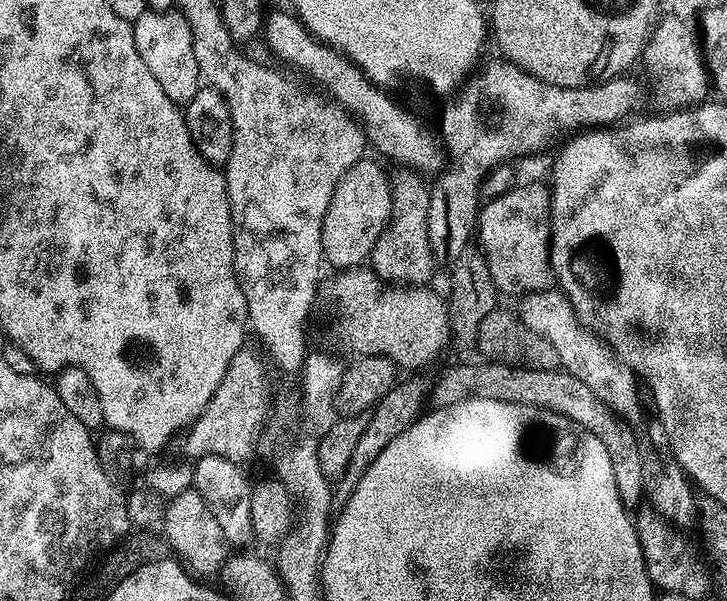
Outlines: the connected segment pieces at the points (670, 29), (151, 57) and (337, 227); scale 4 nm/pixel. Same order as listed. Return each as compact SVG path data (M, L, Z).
M661 15L649 33L643 49L643 75L650 85L651 99L652 96L656 99L657 109L660 110L691 108L709 99L710 73L704 63L702 48L698 43L697 33L692 33L684 24L687 23L679 16Z
M179 10L170 12L146 11L142 18L132 24L134 42L138 46L138 54L142 54L142 62L150 66L150 74L158 78L158 86L166 90L166 94L177 104L184 106L194 98L202 88L202 77L198 70L198 62L192 49L190 26L184 13Z
M360 159L354 167L346 170L346 174L342 174L322 222L324 258L336 270L361 267L371 257L374 242L378 242L390 218L392 187L389 175L368 159Z

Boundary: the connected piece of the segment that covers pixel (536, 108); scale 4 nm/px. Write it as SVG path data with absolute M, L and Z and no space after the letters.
M503 58L495 59L488 61L485 59L465 79L447 101L449 104L445 106L444 113L440 116L438 135L444 145L446 167L431 181L428 190L430 214L426 218L432 258L440 266L451 266L458 258L458 254L469 246L473 239L478 228L478 213L482 207L480 183L484 180L485 173L491 168L496 168L505 162L515 161L515 156L528 156L531 152L540 152L543 148L550 147L555 140L563 141L589 128L615 125L631 117L632 110L643 102L644 96L646 100L646 86L639 75L638 77L632 76L633 74L609 76L598 84L567 88L566 86L550 86L550 82L542 82L526 74L526 70L509 64Z

